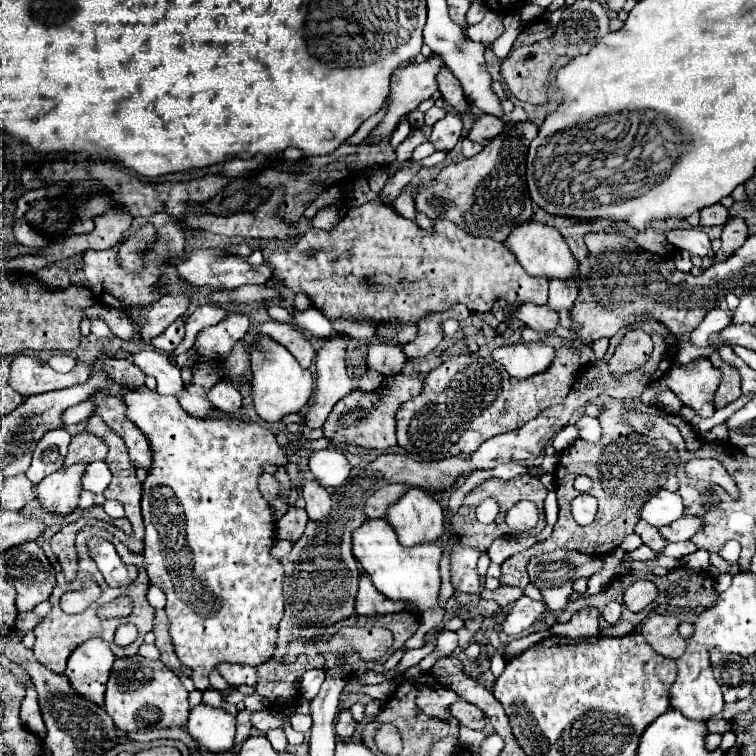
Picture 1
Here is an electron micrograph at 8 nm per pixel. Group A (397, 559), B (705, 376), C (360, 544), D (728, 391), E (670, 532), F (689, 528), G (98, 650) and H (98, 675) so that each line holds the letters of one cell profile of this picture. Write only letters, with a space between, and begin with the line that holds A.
A C
B
D
E F
G H

